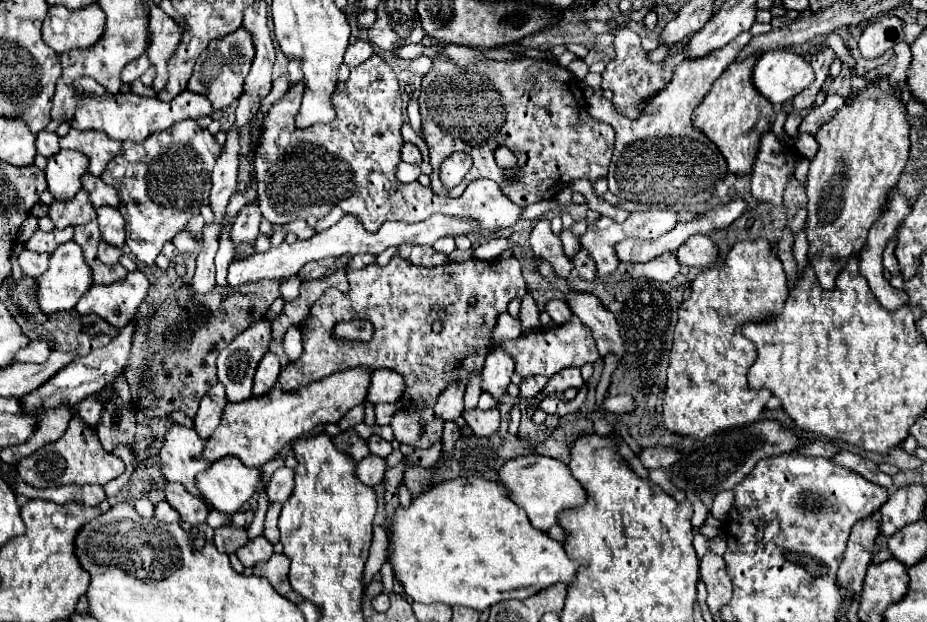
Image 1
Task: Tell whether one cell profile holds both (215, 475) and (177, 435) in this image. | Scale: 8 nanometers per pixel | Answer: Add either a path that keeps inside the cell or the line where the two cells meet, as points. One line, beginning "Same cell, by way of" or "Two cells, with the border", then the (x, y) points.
Two cells, with the border (201, 496), (200, 489), (196, 484), (196, 476), (200, 475), (204, 470), (208, 470), (211, 463)

